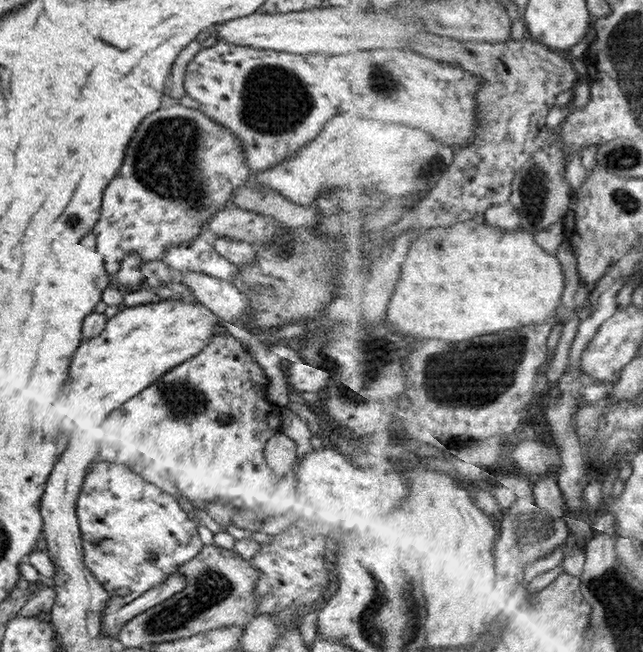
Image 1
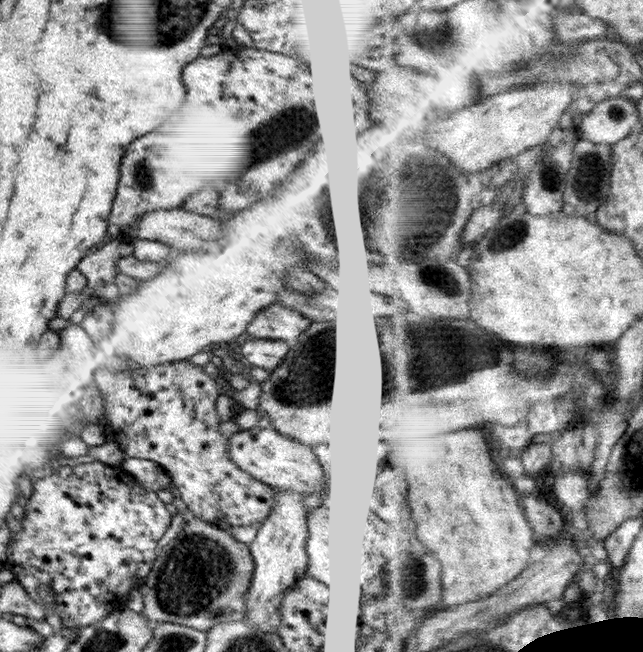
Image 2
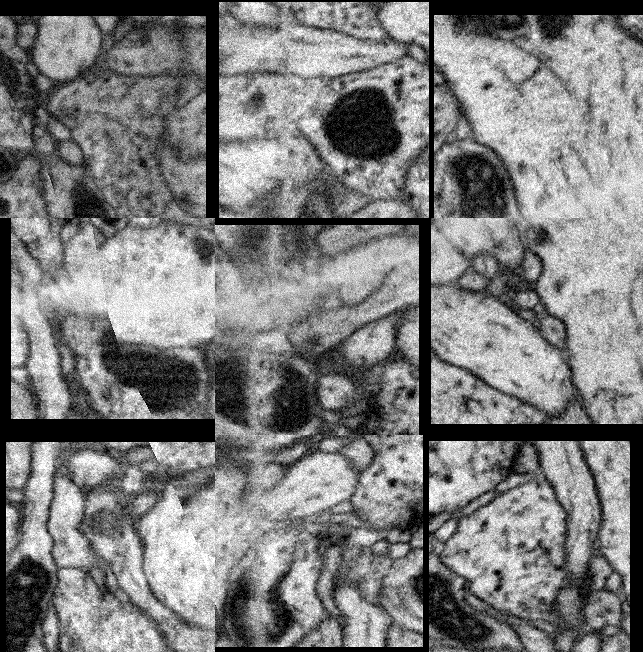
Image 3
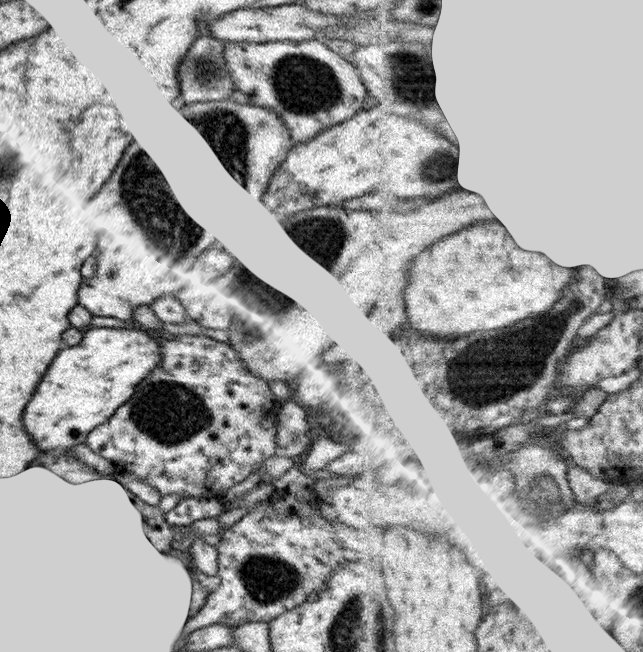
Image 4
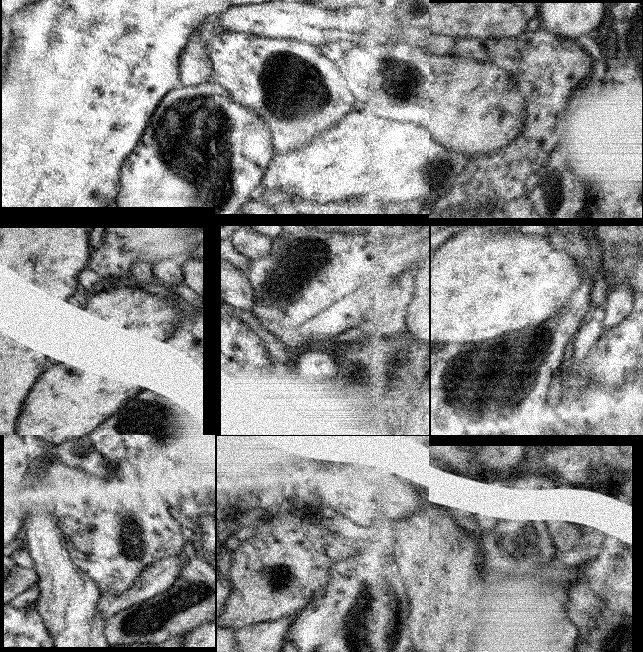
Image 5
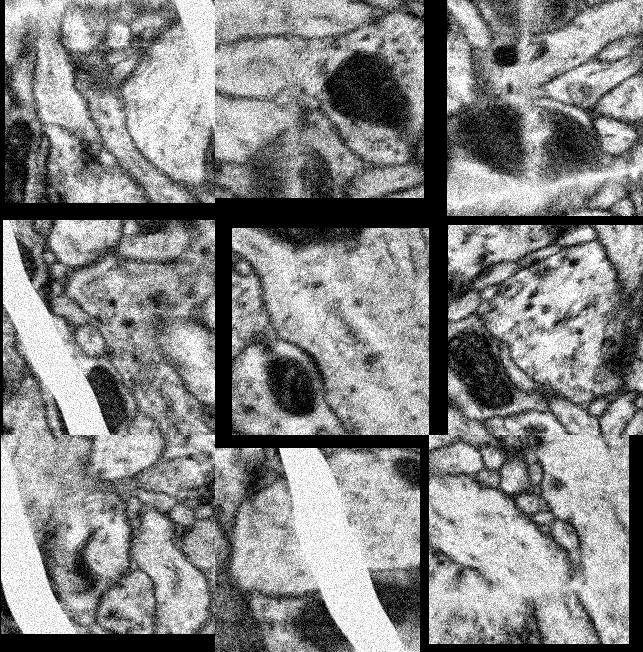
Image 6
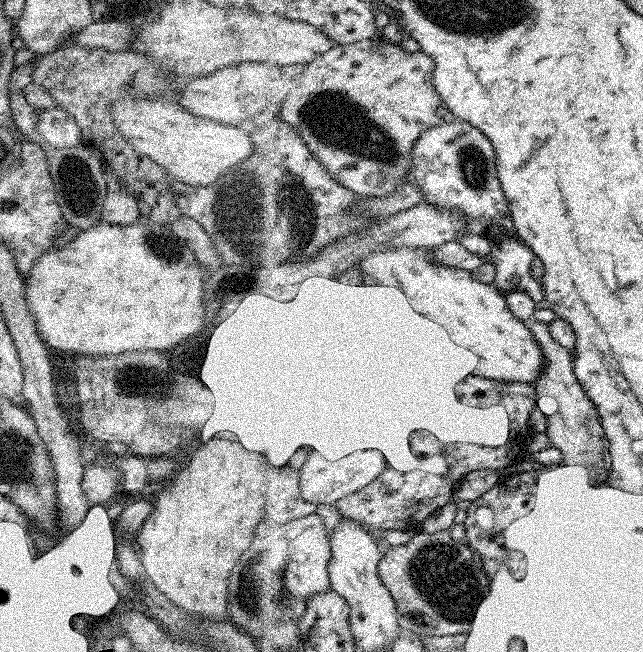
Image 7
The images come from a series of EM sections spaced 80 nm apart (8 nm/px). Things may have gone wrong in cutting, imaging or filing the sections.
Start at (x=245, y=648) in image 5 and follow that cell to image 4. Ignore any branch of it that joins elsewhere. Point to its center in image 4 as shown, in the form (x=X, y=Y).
(x=252, y=638)

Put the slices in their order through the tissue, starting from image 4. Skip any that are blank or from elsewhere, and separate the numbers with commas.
4, 5, 1, 3, 6, 7, 2

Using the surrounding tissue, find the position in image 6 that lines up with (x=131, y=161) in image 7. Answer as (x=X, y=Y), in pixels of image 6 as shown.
(x=153, y=376)

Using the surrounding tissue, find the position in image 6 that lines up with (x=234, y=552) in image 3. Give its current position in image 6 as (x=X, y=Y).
(x=40, y=516)

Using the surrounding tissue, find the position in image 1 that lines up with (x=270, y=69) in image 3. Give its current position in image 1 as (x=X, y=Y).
(x=370, y=48)

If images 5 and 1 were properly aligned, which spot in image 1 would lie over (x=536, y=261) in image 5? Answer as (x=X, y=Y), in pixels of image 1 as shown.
(x=514, y=263)

